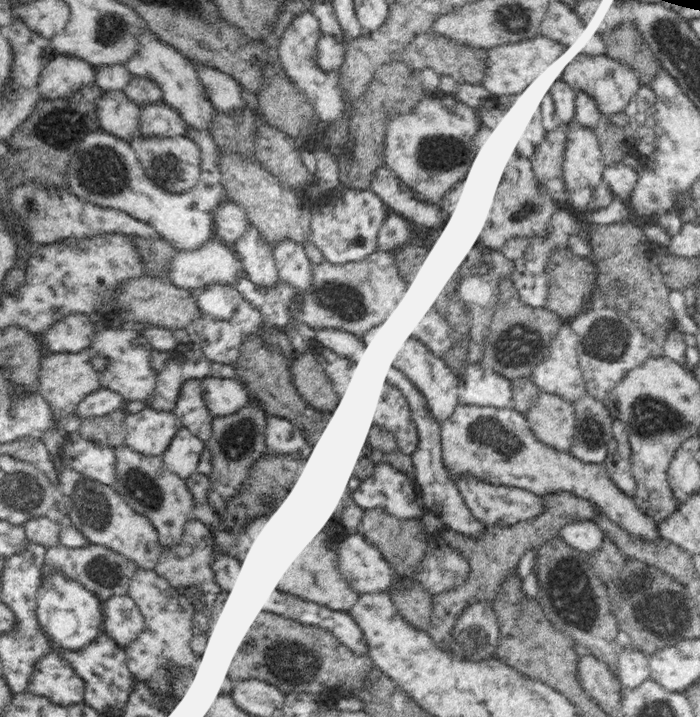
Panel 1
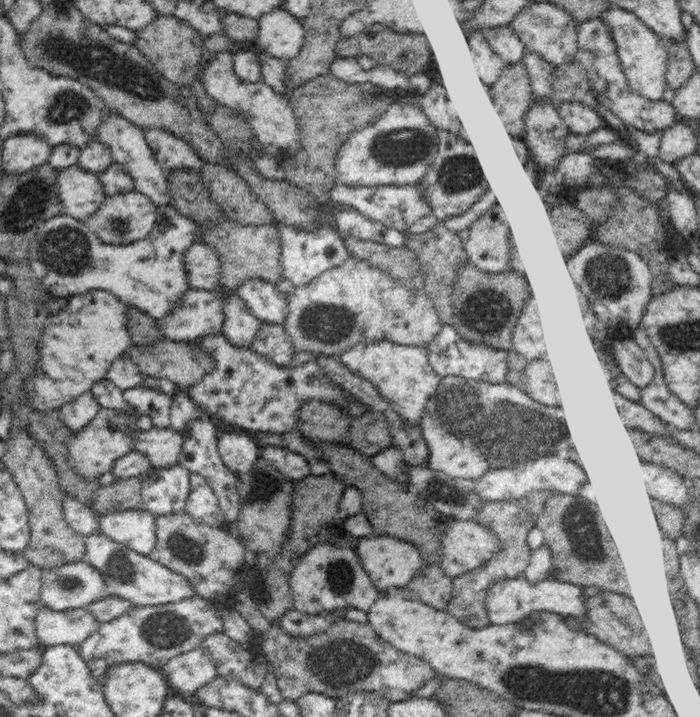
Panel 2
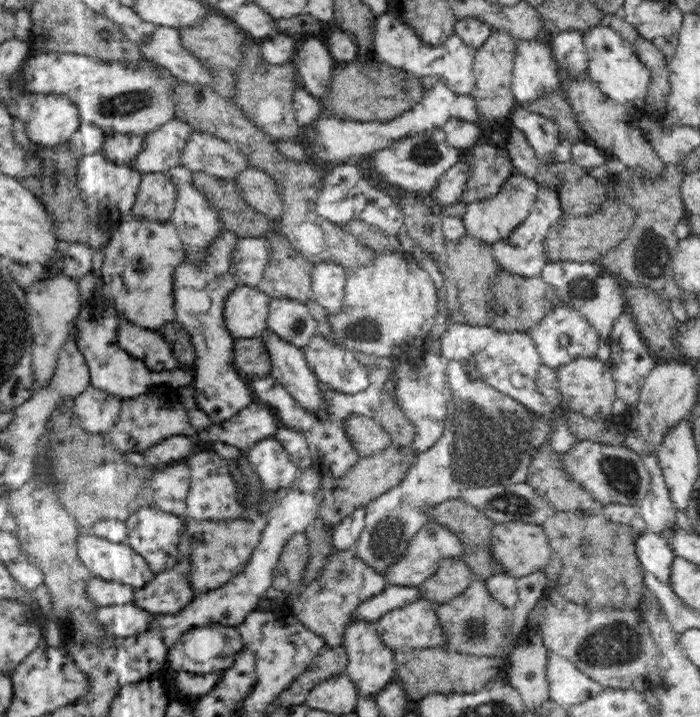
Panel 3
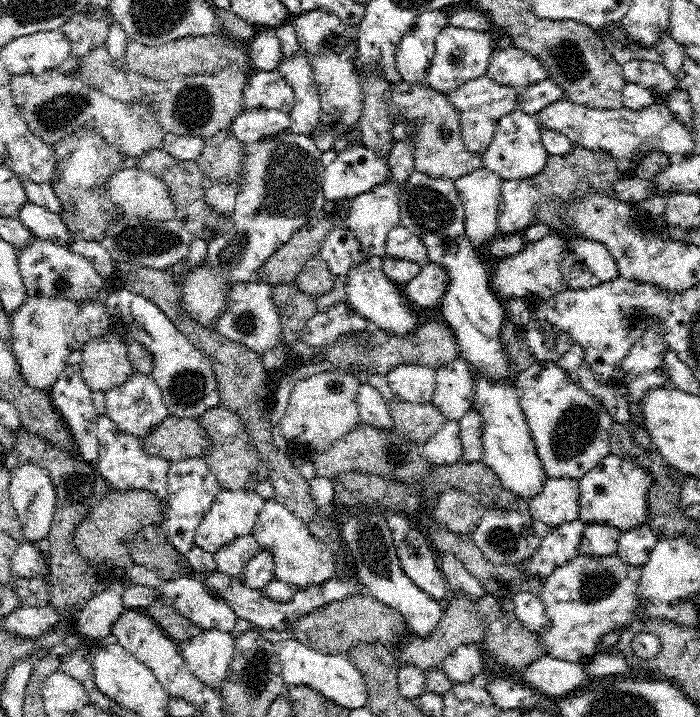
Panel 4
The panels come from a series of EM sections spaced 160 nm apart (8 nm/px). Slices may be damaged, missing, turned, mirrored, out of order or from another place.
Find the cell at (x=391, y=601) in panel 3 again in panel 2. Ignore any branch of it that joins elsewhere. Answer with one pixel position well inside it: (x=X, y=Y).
(x=294, y=623)

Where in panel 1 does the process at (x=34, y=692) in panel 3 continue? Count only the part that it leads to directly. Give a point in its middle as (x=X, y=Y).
(x=21, y=650)

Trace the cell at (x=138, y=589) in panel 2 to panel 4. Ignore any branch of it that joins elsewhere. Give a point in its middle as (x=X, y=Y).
(x=624, y=133)

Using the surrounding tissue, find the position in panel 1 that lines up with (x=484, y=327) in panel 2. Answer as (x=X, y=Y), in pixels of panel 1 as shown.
(x=510, y=360)

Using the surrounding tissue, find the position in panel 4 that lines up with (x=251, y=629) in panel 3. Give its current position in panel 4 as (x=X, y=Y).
(x=408, y=76)

